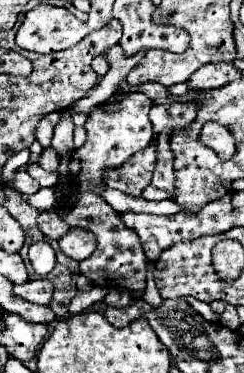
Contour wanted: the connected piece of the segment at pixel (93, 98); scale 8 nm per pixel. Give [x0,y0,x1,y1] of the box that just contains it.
[68,45,144,115]

